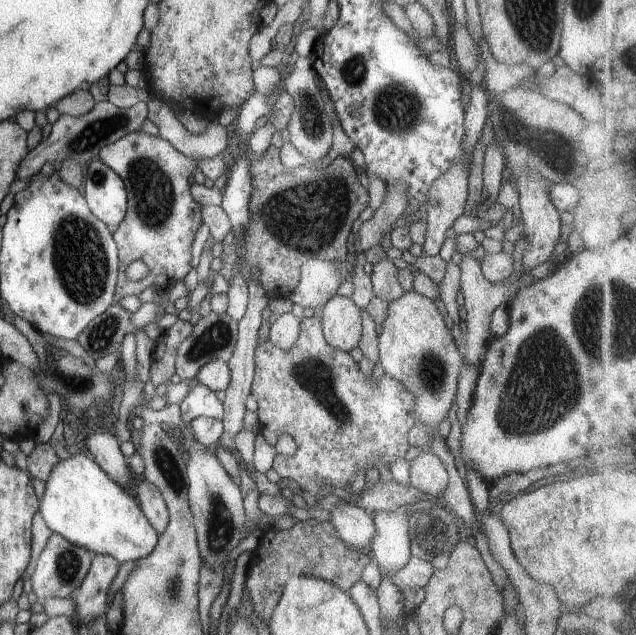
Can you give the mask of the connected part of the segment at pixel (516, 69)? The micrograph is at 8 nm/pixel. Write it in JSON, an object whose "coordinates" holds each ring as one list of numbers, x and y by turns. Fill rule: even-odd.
{"coordinates":[[479,36,478,42,480,57,485,65,482,84,491,99,499,97,508,88,518,87,519,81,526,76,525,70,518,65,508,66,508,64,497,62,489,52,488,44,482,36]]}

